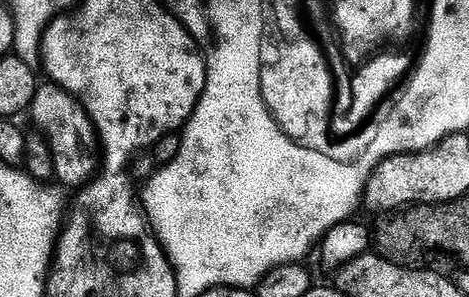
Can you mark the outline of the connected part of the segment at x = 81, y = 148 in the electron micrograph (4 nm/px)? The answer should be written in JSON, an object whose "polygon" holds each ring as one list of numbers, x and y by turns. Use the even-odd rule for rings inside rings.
{"polygon":[[46,82,39,87,36,98,32,98,28,116,34,119,37,135,45,140,50,151,54,180,67,184,73,190,81,189,95,175,100,164,100,141,81,104,57,84]]}

